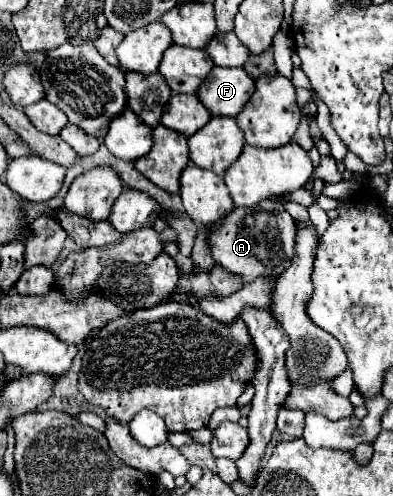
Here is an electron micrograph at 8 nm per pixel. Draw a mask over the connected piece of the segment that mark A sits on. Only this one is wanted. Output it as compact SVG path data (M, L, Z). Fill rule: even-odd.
M264 199L258 205L236 207L220 223L208 227L208 243L214 255L214 261L224 265L230 273L244 277L244 283L254 281L260 275L278 277L292 263L294 257L294 239L296 223L284 211L284 207L272 199Z

